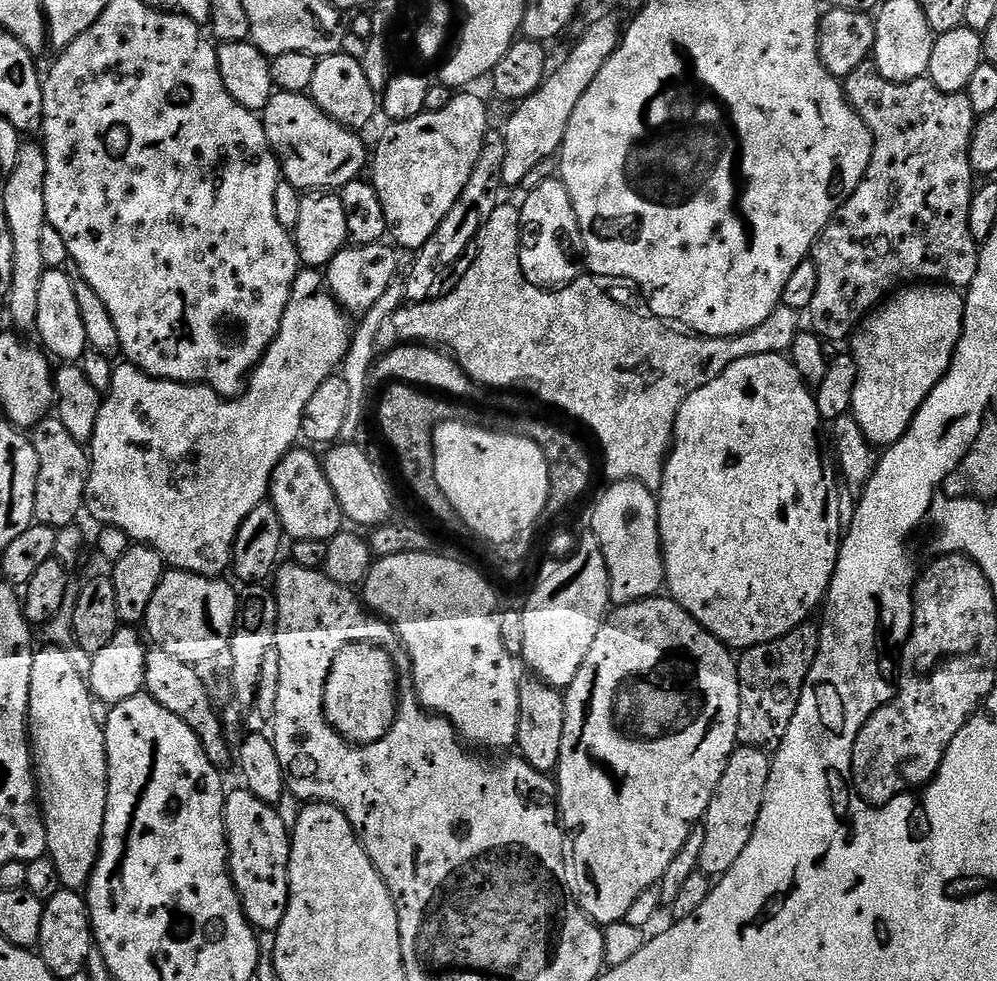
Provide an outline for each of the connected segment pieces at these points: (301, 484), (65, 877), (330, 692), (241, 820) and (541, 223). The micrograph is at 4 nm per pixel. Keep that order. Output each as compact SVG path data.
M293 447L280 459L272 475L270 502L282 518L285 537L297 540L323 540L325 542L339 534L345 523L344 513L338 506L338 498L324 473L319 455L315 456L307 447Z
M55 647L41 649L32 654L28 703L34 779L46 826L48 855L54 866L58 866L61 885L80 890L92 879L92 871L96 869L106 818L108 759L104 729L92 709L92 689L78 674L70 654Z
M352 643L340 650L331 663L323 694L324 716L330 726L348 743L373 744L392 729L399 700L399 680L393 660L380 647Z
M237 787L237 792L229 791L224 797L224 825L228 831L228 868L232 871L232 881L240 895L244 913L253 928L259 930L263 924L272 924L276 928L286 918L286 906L290 898L288 883L290 882L290 850L292 838L290 830L278 818L273 805L262 802L262 798L254 798L247 788Z
M553 178L542 182L533 192L523 197L524 204L520 210L520 265L524 277L540 288L555 290L561 286L575 285L577 278L582 275L582 245L580 243L580 227L578 218L574 214L574 206L570 202L570 194L566 190L564 181Z

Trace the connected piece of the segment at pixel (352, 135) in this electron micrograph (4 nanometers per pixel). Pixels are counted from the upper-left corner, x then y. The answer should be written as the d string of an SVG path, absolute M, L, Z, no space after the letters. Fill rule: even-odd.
M277 91L265 106L262 119L266 138L270 142L277 160L280 161L280 171L287 183L301 190L339 190L350 181L361 179L360 172L369 167L370 148L359 140L357 133L351 128L344 127L337 120L332 120L312 101L311 95L299 92Z

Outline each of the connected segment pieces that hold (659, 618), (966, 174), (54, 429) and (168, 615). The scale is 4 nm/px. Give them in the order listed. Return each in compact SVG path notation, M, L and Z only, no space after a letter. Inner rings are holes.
M657 594L650 600L619 605L615 611L598 630L598 638L594 638L594 646L590 646L590 654L586 654L586 662L582 662L582 670L574 674L574 682L564 692L566 726L562 734L562 754L558 765L558 816L563 831L570 837L566 877L568 891L577 906L601 926L621 923L626 910L630 910L630 905L638 899L638 894L659 885L670 862L674 862L675 856L682 850L692 828L703 821L704 812L710 806L710 798L714 798L714 790L718 790L718 782L722 782L722 770L726 770L726 762L730 762L730 754L738 746L736 735L740 709L738 670L733 653L714 639L698 621L690 618L690 614L686 614L686 610L682 610L682 606L678 606L675 600Z
M869 62L858 66L858 70L851 72L843 81L844 94L849 104L858 115L872 135L872 165L868 167L868 173L864 181L854 190L851 198L836 211L836 217L824 227L824 232L816 243L813 244L810 258L818 270L818 290L814 294L814 302L806 309L806 316L812 319L811 331L824 342L830 340L847 341L855 333L858 325L864 317L869 315L887 297L895 293L901 286L909 282L943 282L957 290L967 289L974 282L974 274L978 270L980 253L978 241L970 234L970 202L974 191L974 173L970 162L970 138L978 119L974 106L970 106L970 98L964 92L943 92L934 86L927 78L911 80L909 84L895 84L886 78L882 78L875 63Z
M45 418L31 429L30 439L38 454L38 478L34 490L35 523L54 529L75 525L85 511L84 495L88 485L90 456L85 445L78 443L74 434L62 426L58 418Z
M177 570L165 571L150 610L146 610L143 627L148 628L147 639L166 654L193 666L208 664L215 656L229 651L232 634L236 631L238 600L226 579L200 576L198 573Z

